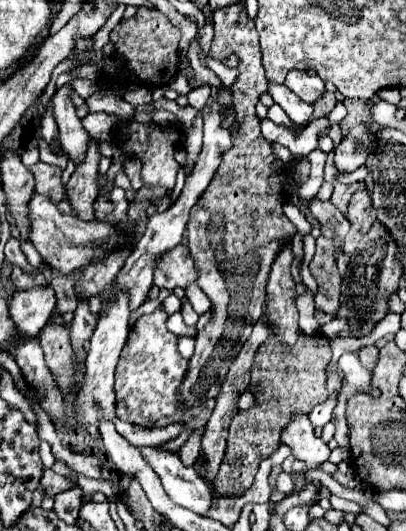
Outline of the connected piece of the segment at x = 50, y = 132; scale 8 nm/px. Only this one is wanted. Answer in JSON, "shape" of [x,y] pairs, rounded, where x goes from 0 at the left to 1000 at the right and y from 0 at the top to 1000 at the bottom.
{"shape":[[[121,190],[116,205],[111,205],[111,217],[101,224],[101,254],[121,269],[135,254],[135,247],[140,247],[140,239],[135,239],[135,220],[131,220],[131,209],[126,209],[126,190]]]}

